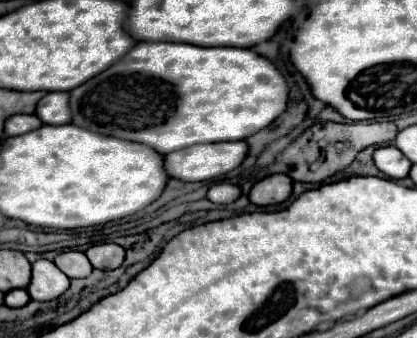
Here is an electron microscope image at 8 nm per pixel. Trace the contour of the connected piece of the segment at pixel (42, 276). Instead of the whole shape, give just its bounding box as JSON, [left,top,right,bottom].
[27,260,69,300]

